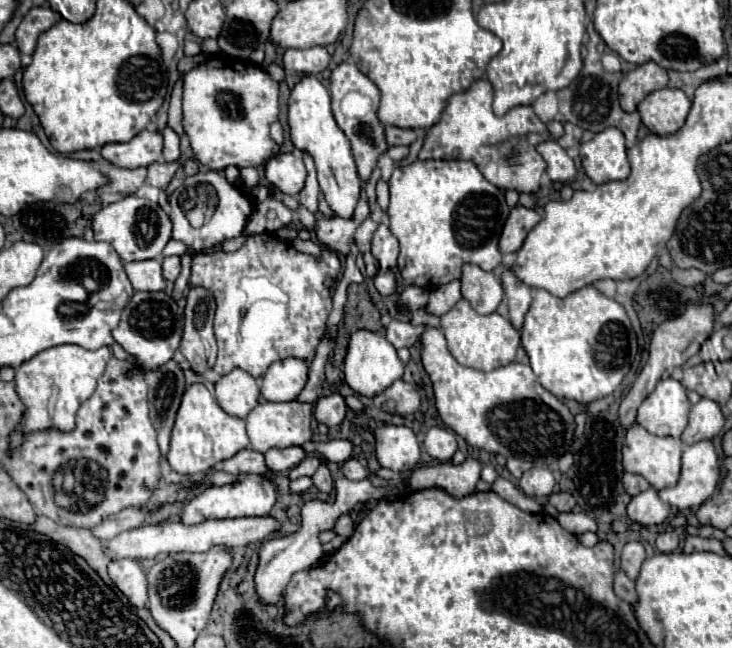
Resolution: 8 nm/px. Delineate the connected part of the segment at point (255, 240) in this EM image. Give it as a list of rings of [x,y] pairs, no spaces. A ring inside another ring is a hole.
[[[251,234],[251,236],[247,236],[245,244],[243,244],[239,250],[235,250],[235,252],[223,252],[223,250],[219,250],[219,252],[213,252],[213,254],[197,254],[197,256],[193,258],[193,262],[191,262],[189,286],[193,286],[193,288],[201,286],[201,288],[209,290],[209,292],[213,294],[215,302],[217,302],[217,310],[215,310],[215,338],[217,338],[217,344],[219,344],[219,356],[217,356],[217,362],[215,362],[213,370],[215,370],[217,374],[227,374],[227,372],[231,372],[233,368],[241,368],[241,370],[249,372],[253,378],[261,378],[261,376],[265,374],[265,370],[267,370],[273,362],[277,362],[277,360],[285,360],[285,358],[293,356],[293,358],[299,358],[299,360],[309,362],[309,360],[315,356],[317,342],[319,342],[319,338],[321,338],[323,332],[325,332],[325,322],[327,322],[327,316],[329,316],[329,312],[331,312],[331,308],[333,308],[333,306],[331,306],[331,290],[325,288],[323,282],[325,282],[327,276],[331,276],[333,280],[337,280],[339,272],[341,272],[341,260],[339,260],[337,254],[333,254],[331,250],[323,248],[323,258],[321,258],[321,262],[317,262],[313,256],[307,256],[307,254],[297,252],[291,244],[279,240],[275,234]]]

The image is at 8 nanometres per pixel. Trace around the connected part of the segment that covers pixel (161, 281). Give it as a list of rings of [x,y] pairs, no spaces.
[[[143,260],[143,262],[127,262],[125,272],[135,290],[161,292],[165,290],[165,278],[161,276],[159,260]]]

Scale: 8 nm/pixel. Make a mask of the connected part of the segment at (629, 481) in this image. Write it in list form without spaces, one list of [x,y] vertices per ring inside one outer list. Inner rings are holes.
[[[625,472],[625,476],[623,476],[623,488],[625,488],[625,492],[627,492],[629,496],[637,496],[637,494],[645,492],[649,486],[651,486],[651,484],[645,482],[645,478],[641,478],[639,474],[629,474],[629,472]]]

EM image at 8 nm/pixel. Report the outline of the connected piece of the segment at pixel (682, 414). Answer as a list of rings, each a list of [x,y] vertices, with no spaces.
[[[667,378],[643,400],[637,412],[637,424],[655,436],[679,438],[687,426],[691,402],[681,382]]]

